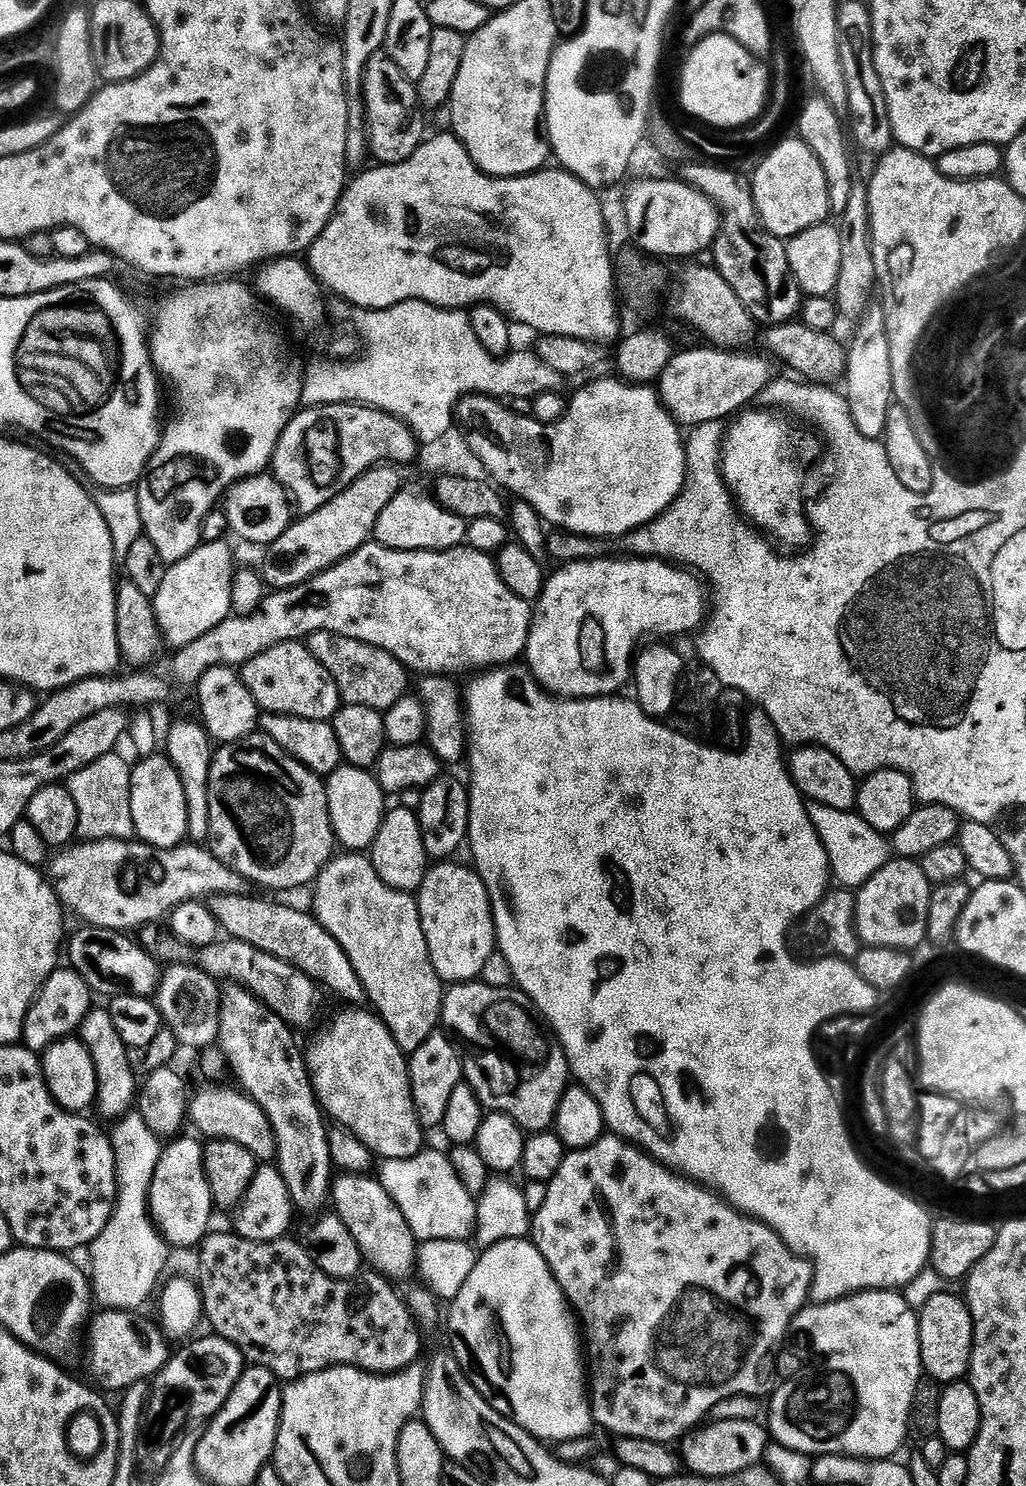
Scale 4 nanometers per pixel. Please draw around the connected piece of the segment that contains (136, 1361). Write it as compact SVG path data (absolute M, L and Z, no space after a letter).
M100 1310L91 1317L86 1337L92 1351L92 1372L108 1388L127 1390L135 1384L151 1381L170 1359L169 1337L164 1335L159 1323L152 1321L151 1324L140 1315L144 1314Z

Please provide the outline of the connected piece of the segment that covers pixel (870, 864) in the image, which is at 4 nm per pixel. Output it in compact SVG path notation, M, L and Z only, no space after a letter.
M808 804L810 822L814 822L814 830L822 842L828 855L828 867L833 881L836 880L841 889L859 890L882 866L886 866L890 859L890 844L885 833L874 830L874 826L862 819L855 811L843 812L834 810L830 806Z

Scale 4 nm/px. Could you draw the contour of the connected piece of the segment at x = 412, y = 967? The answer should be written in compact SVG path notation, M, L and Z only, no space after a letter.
M340 855L329 860L314 881L316 897L313 898L312 904L316 907L315 918L335 938L338 946L342 946L346 958L350 958L350 966L354 966L354 974L358 974L368 995L368 1004L390 1030L394 1042L398 1042L405 1054L411 1054L441 1027L440 1011L444 1005L446 991L430 962L430 950L426 946L426 934L422 934L416 896L411 892L399 892L386 886L386 882L378 878L367 855Z

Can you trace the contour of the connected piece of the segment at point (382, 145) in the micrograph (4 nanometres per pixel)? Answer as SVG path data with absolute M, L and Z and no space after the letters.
M376 52L374 58L366 62L362 95L364 109L368 115L368 144L372 147L373 158L376 159L373 161L380 164L397 164L410 158L410 154L414 154L414 150L425 139L425 113L420 107L415 83L408 80L406 74L398 70L398 66L394 66L387 52Z

